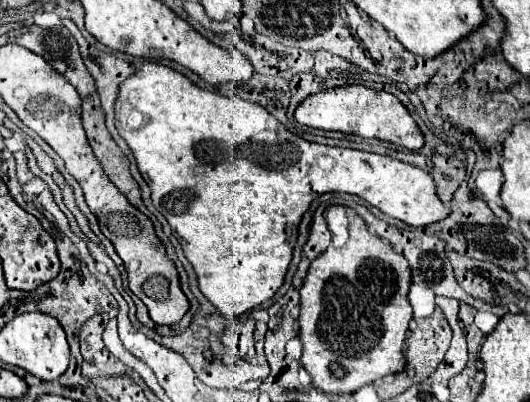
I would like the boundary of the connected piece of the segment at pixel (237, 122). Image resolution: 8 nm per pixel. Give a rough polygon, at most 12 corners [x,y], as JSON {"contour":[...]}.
{"contour":[[144,62],[114,118],[228,320],[282,286],[302,214],[410,226],[428,172],[300,140]]}

